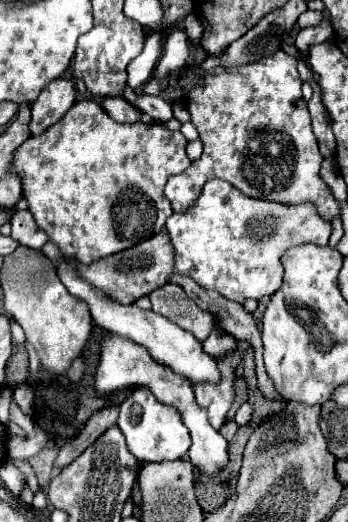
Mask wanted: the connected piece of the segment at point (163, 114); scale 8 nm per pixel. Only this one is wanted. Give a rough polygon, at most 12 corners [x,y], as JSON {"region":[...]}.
{"region":[[125,88],[125,98],[143,108],[153,122],[173,118],[171,104],[161,96],[137,96]]}

